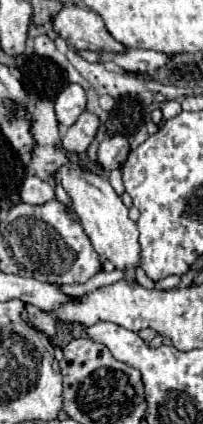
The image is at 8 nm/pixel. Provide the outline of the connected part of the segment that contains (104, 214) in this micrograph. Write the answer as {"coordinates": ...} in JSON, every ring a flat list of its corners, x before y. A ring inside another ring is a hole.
{"coordinates":[[68,162,58,170,58,182,68,190,74,212,80,218,80,224,90,238,94,250,102,260,110,260,116,270,132,272,140,266,140,244,138,244,138,228,128,218,128,208,122,204,120,196,114,192,110,182,94,172,84,172,78,162]]}

